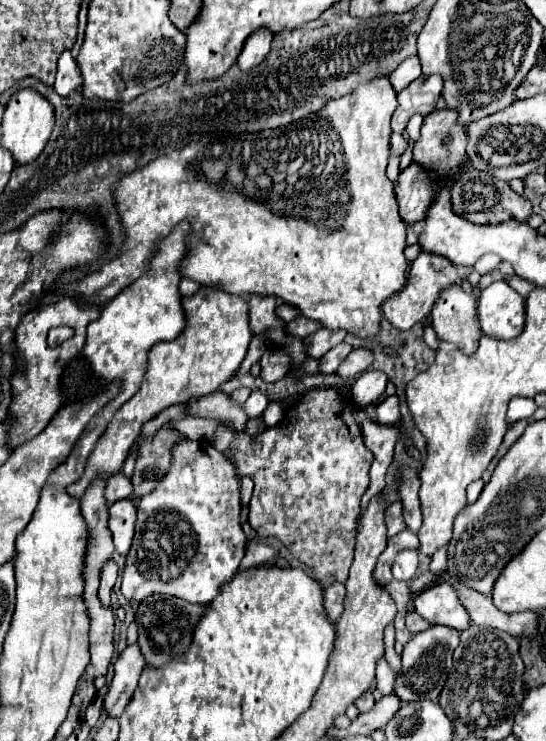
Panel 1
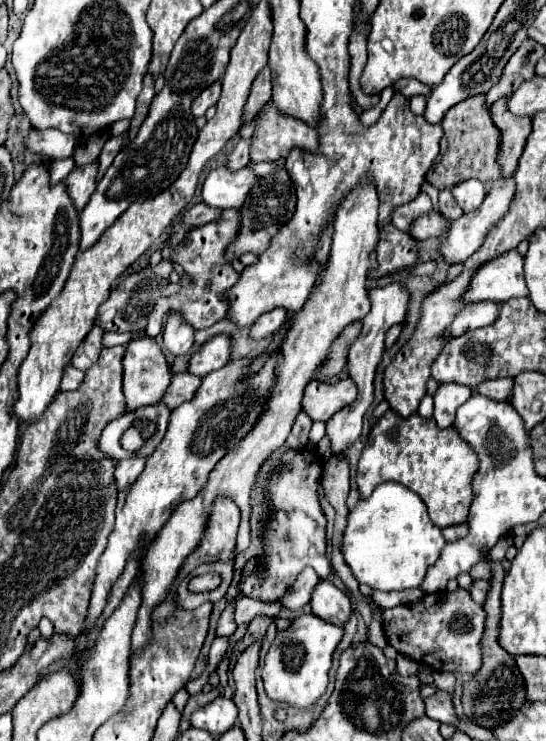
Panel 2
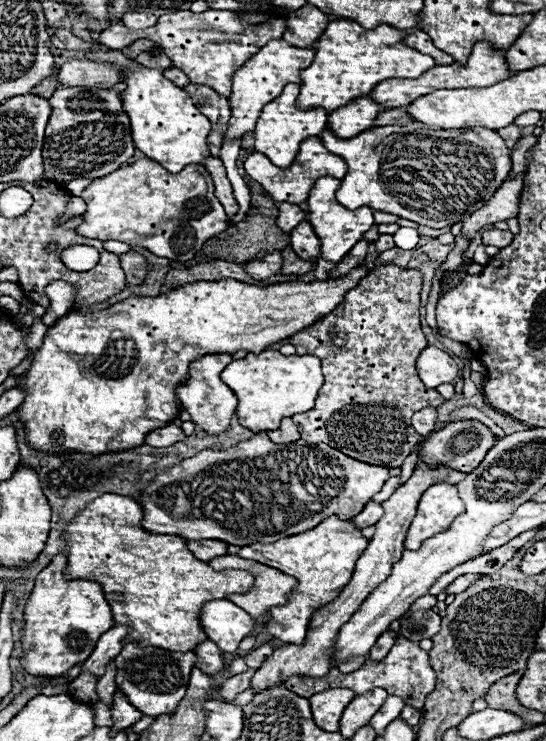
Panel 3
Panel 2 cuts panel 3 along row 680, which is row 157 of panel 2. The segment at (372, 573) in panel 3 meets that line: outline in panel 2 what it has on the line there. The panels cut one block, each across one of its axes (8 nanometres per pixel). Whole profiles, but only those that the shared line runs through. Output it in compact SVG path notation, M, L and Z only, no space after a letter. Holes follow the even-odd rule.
M274 102L264 104L264 108L256 114L254 122L256 122L256 130L254 130L252 144L250 144L250 158L254 162L262 162L262 160L276 162L280 158L286 158L292 148L302 148L302 150L316 150L318 148L318 132L310 124L306 124L302 118L282 114L274 106Z

